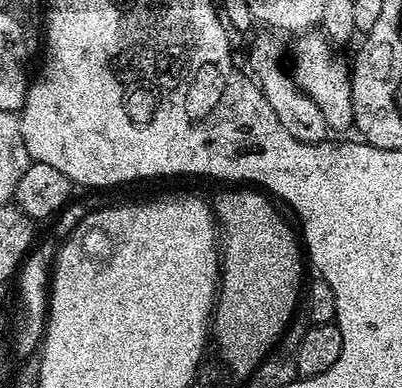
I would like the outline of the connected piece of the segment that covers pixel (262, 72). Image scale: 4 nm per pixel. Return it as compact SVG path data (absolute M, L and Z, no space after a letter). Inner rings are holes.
M271 30L261 31L263 32L254 33L255 41L251 44L251 50L249 49L249 72L269 106L273 106L273 114L277 114L281 126L285 126L285 130L289 130L289 134L293 134L295 140L316 144L319 140L328 139L329 129L325 122L325 114L321 114L321 108L317 106L317 102L313 102L313 98L309 98L299 89L294 76L285 67L283 44L278 40L280 37Z

